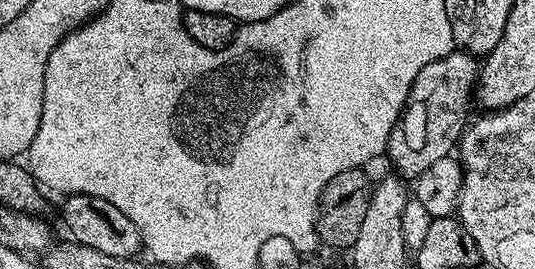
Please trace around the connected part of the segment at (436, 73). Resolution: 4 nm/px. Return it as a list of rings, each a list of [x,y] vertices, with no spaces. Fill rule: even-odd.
[[[455,49],[432,64],[420,68],[412,80],[402,115],[396,120],[388,136],[385,157],[395,166],[397,173],[406,180],[416,180],[436,160],[449,158],[455,153],[468,125],[466,113],[472,106],[472,95],[478,80],[480,62],[473,54]]]

